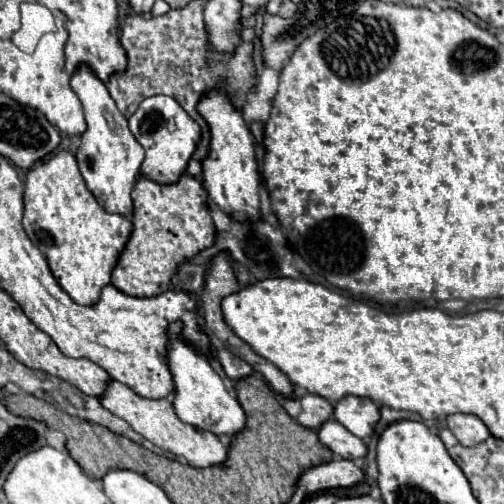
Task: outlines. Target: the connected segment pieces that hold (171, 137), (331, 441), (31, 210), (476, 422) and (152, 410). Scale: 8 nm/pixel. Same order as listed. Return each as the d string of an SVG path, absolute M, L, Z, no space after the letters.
M154 95L144 99L128 121L130 121L130 131L146 151L146 157L140 167L142 175L146 175L156 183L178 181L178 177L186 171L186 163L192 157L196 143L200 139L198 123L172 97L164 95Z
M328 419L318 429L318 439L338 457L344 459L362 459L366 455L366 445L360 437L352 435L336 419Z
M58 151L28 171L22 225L28 239L46 257L58 285L80 305L98 301L100 289L110 283L110 273L132 231L132 221L126 215L108 213L96 203L68 151Z
M464 413L448 415L446 423L448 429L456 435L456 439L466 447L474 447L490 437L488 427L476 415L464 415Z
M108 381L100 403L120 419L124 419L134 431L144 435L148 441L152 441L156 447L170 451L172 455L184 459L192 467L208 467L208 465L220 465L226 461L226 447L218 441L218 437L210 431L198 429L194 425L188 425L178 419L174 405L170 399L144 399L136 395L132 389L118 381Z

